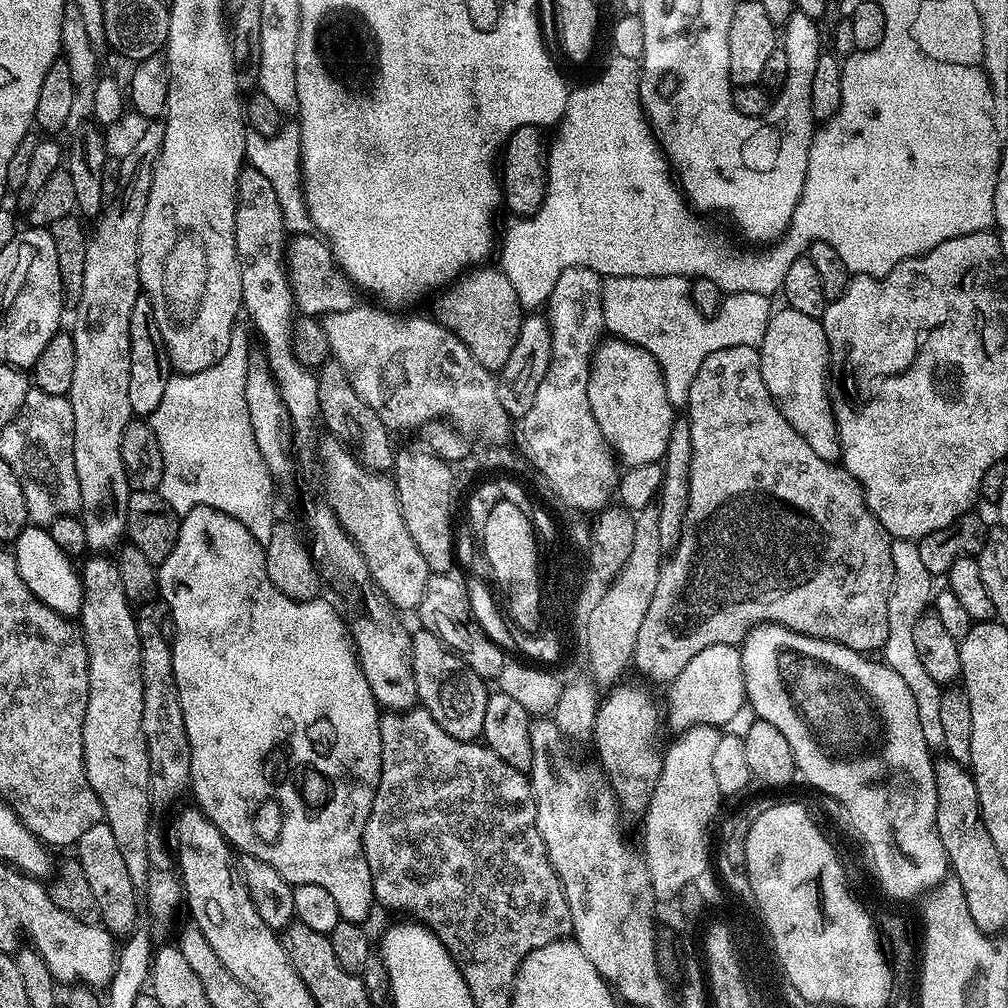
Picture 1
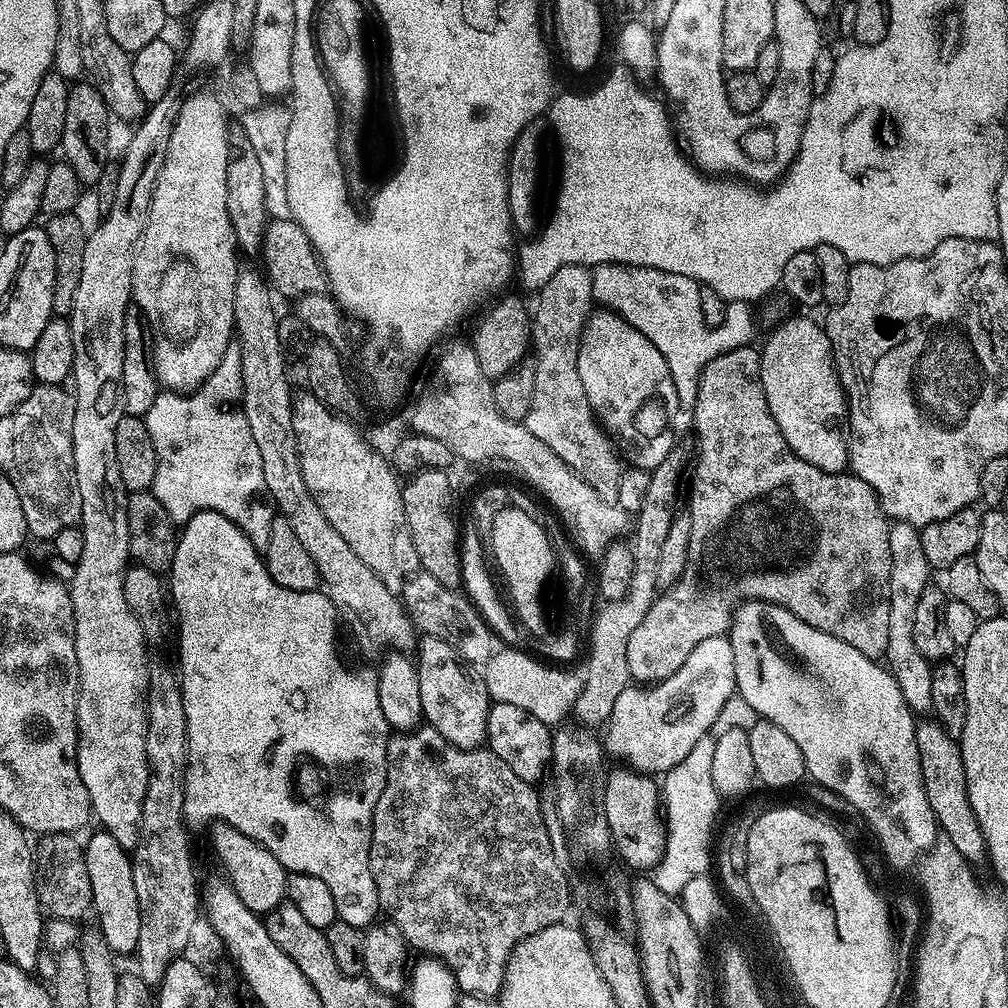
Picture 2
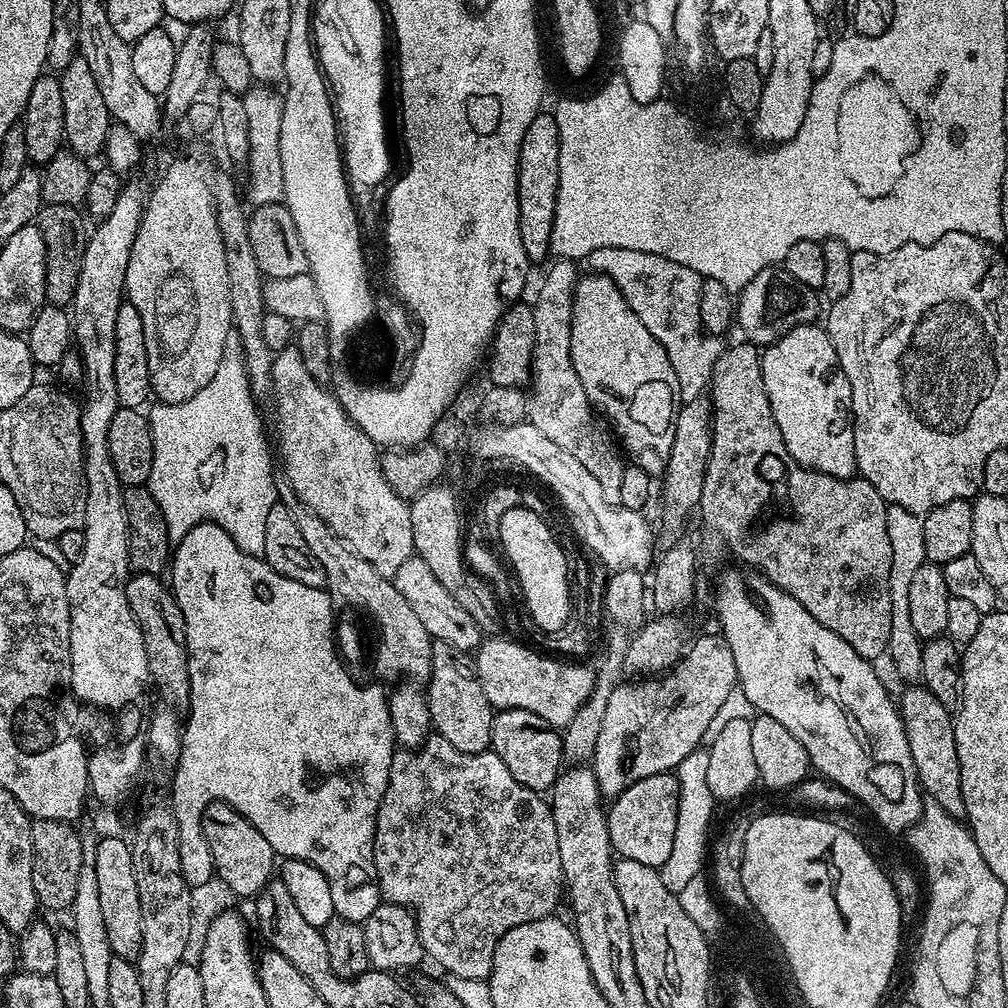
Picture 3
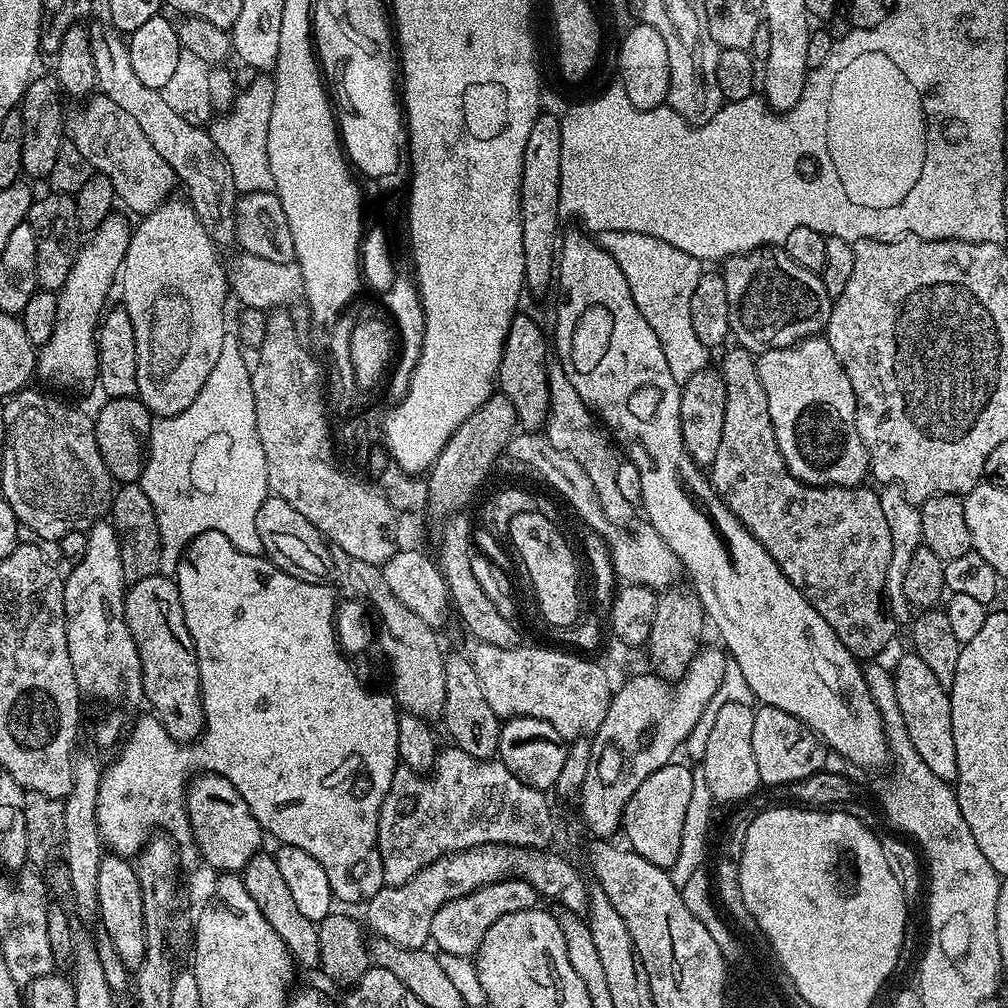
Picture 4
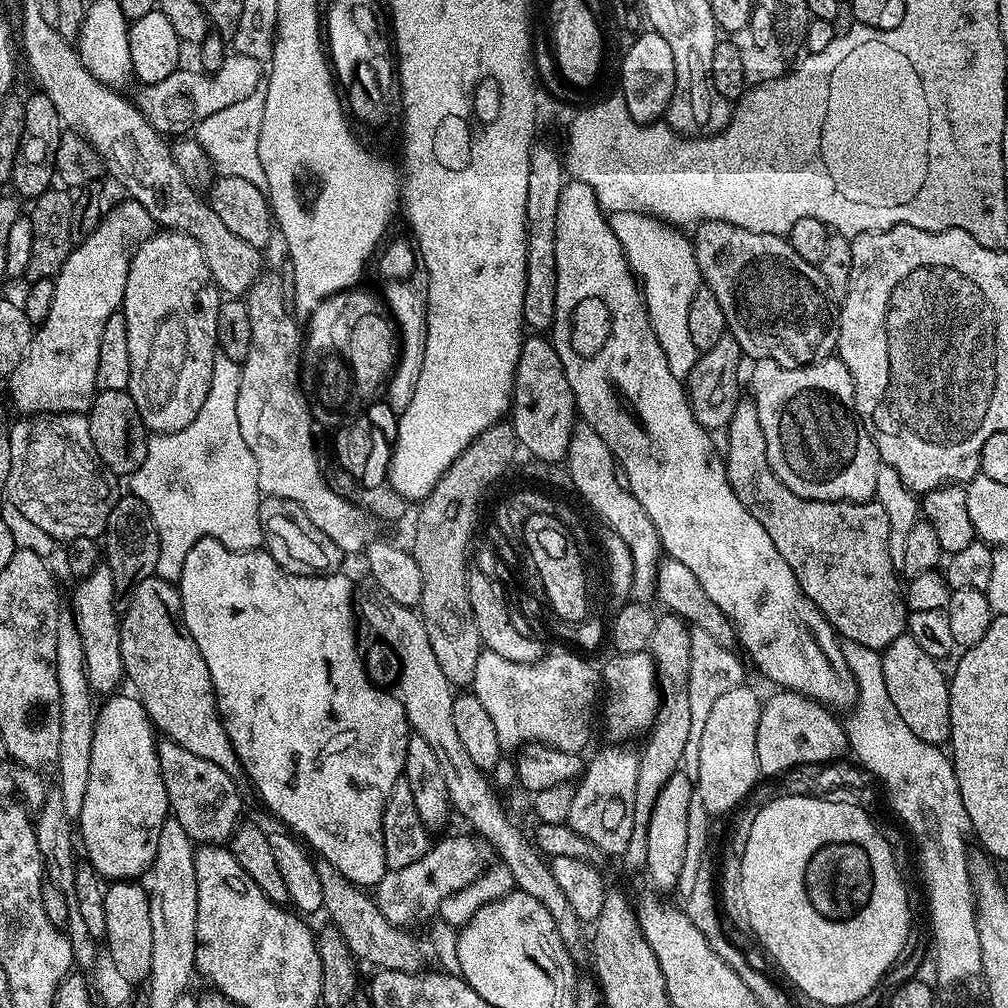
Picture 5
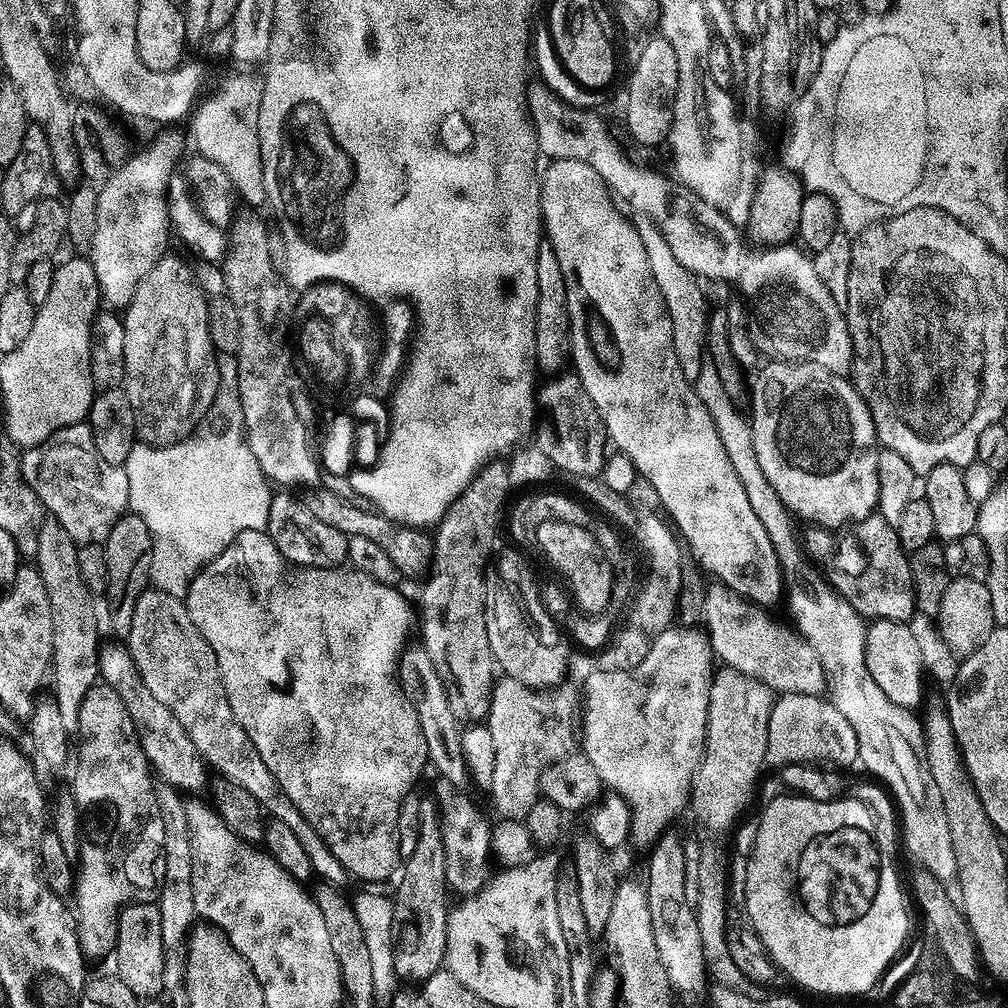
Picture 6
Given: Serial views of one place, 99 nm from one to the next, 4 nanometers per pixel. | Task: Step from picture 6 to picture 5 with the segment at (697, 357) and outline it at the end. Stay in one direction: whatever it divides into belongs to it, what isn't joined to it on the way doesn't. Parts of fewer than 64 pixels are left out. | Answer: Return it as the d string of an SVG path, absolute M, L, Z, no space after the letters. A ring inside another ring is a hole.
M614 212L608 216L608 225L610 230L614 230L614 238L618 238L618 242L622 246L622 250L626 254L628 259L628 265L632 267L632 273L636 275L636 279L640 286L640 293L644 295L644 305L648 311L648 317L650 318L650 326L654 326L654 334L658 338L658 346L662 346L662 354L666 354L666 366L670 366L670 374L674 374L680 379L681 382L687 381L690 370L694 370L694 362L698 355L694 341L690 339L690 302L694 302L694 294L698 289L702 287L702 281L700 279L700 267L696 261L696 250L691 239L688 240L683 236L679 227L673 226L660 220L656 216L648 216L644 212Z

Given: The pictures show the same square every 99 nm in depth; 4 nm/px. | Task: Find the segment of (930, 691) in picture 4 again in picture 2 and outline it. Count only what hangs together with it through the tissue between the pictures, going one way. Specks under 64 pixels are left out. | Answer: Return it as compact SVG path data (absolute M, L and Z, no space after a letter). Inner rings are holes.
M935 722L917 723L916 741L918 756L922 766L922 780L926 786L926 796L930 802L930 810L934 814L943 839L949 840L958 850L962 858L972 866L985 859L988 847L982 834L982 826L978 826L978 818L974 814L974 806L970 804L970 794L966 786L966 766L962 766L962 754L959 743L945 734L943 728Z

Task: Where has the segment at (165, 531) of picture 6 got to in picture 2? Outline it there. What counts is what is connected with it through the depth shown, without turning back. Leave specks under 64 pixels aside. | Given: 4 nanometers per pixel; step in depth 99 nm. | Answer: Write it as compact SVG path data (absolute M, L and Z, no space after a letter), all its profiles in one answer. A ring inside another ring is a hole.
M239 343L226 346L218 370L206 378L199 388L193 388L187 394L161 391L154 398L154 406L143 416L150 430L150 439L154 441L156 455L156 473L150 491L165 507L166 514L176 526L187 524L196 512L217 512L233 520L255 548L264 549L270 542L270 526L274 515L272 496L266 490L266 478L262 474L262 457L258 455L258 446L250 434L250 422L246 422L242 408L244 391L242 390L242 358Z

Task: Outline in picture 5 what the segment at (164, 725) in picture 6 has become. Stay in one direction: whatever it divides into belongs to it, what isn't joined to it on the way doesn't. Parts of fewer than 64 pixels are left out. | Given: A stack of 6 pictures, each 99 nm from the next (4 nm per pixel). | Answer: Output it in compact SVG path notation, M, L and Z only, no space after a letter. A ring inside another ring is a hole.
M161 739L156 745L156 753L160 763L162 782L166 786L169 809L174 813L174 819L182 826L182 830L186 830L188 837L200 846L205 844L223 845L225 842L231 841L232 833L236 831L242 820L240 817L240 792L236 789L237 781L228 776L226 770L214 766L214 762L206 762L206 758L198 758L198 754L190 754L190 750L178 746L170 739Z

